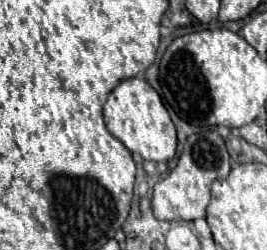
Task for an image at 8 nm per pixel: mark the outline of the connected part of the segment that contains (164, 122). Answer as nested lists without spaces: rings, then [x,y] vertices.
[[[144,78],[122,80],[104,104],[104,124],[108,132],[118,138],[130,152],[138,152],[144,160],[168,162],[176,154],[176,128],[158,96],[158,92]]]

